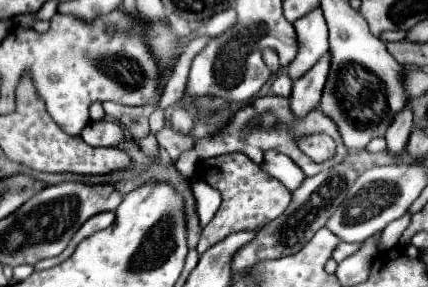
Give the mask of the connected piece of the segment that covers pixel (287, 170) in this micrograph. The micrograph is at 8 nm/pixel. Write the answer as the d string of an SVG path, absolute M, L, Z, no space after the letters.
M267 150L265 162L261 164L261 168L263 168L269 176L277 178L277 180L279 180L283 186L287 186L289 190L295 190L295 188L303 182L303 178L305 178L303 170L301 170L289 156L281 154L279 150Z

